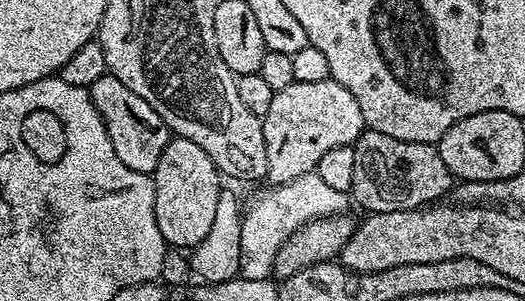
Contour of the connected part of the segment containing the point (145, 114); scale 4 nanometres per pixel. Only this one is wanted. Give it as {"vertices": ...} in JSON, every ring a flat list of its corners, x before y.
{"vertices":[[111,74,98,78,98,82,92,84,90,91,92,104,106,126,106,134,110,134,110,142,114,142,118,159,125,166,130,166,130,170,155,173,158,158,162,158,162,150,166,150,170,133,162,118,150,106,150,102,138,98,138,94,130,90,130,86,122,86,122,82,118,82,118,78]]}

